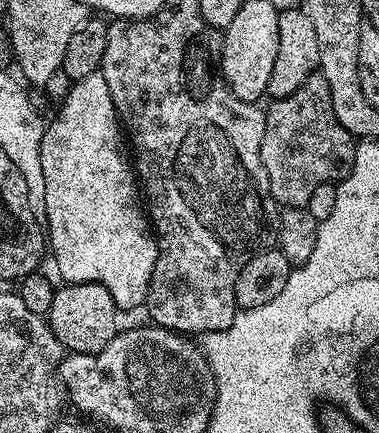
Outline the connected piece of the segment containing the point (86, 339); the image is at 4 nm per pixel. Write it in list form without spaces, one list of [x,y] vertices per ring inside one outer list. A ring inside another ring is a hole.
[[[71,282],[58,285],[55,300],[47,315],[49,327],[66,351],[74,354],[98,354],[111,344],[119,332],[117,326],[119,311],[111,292],[98,282]]]

